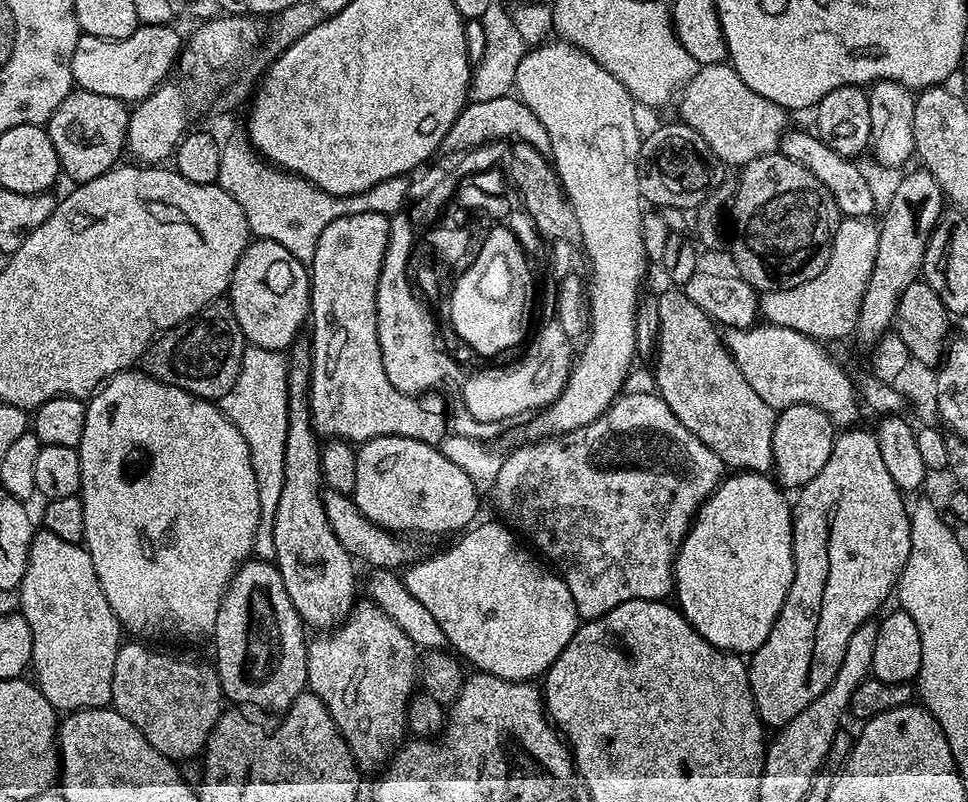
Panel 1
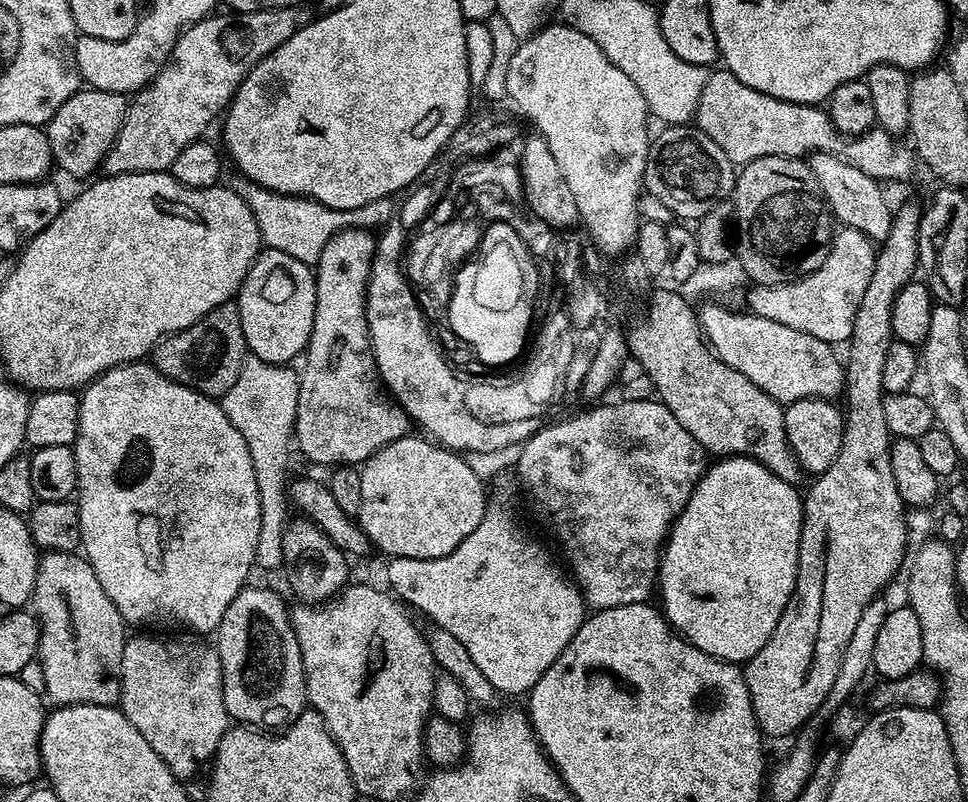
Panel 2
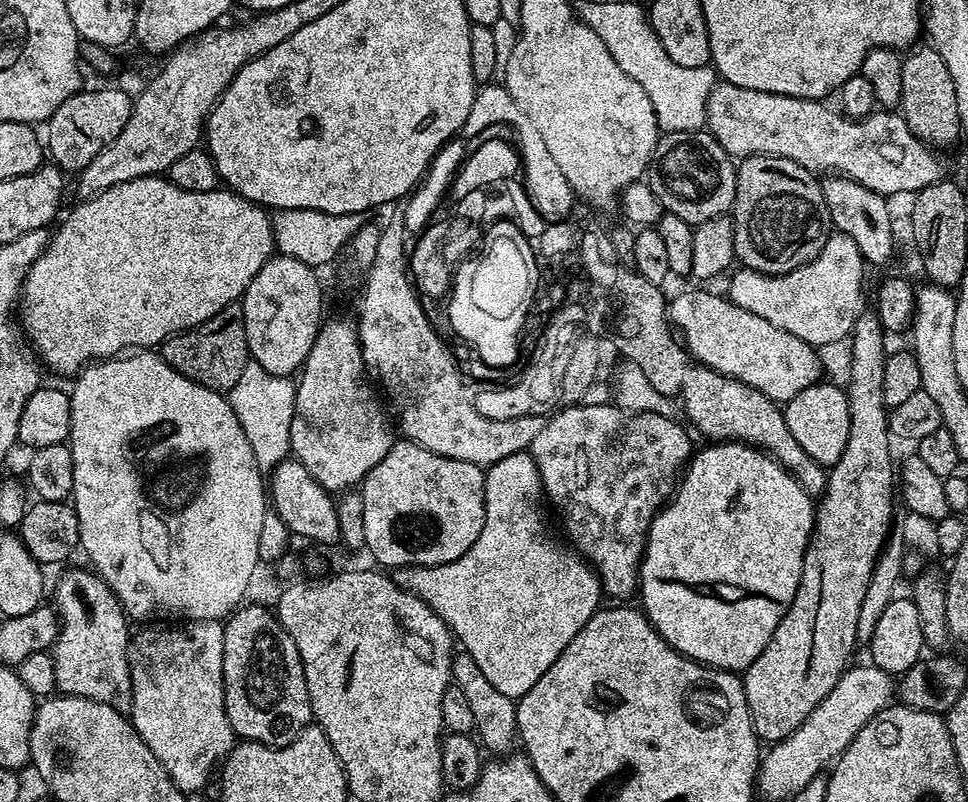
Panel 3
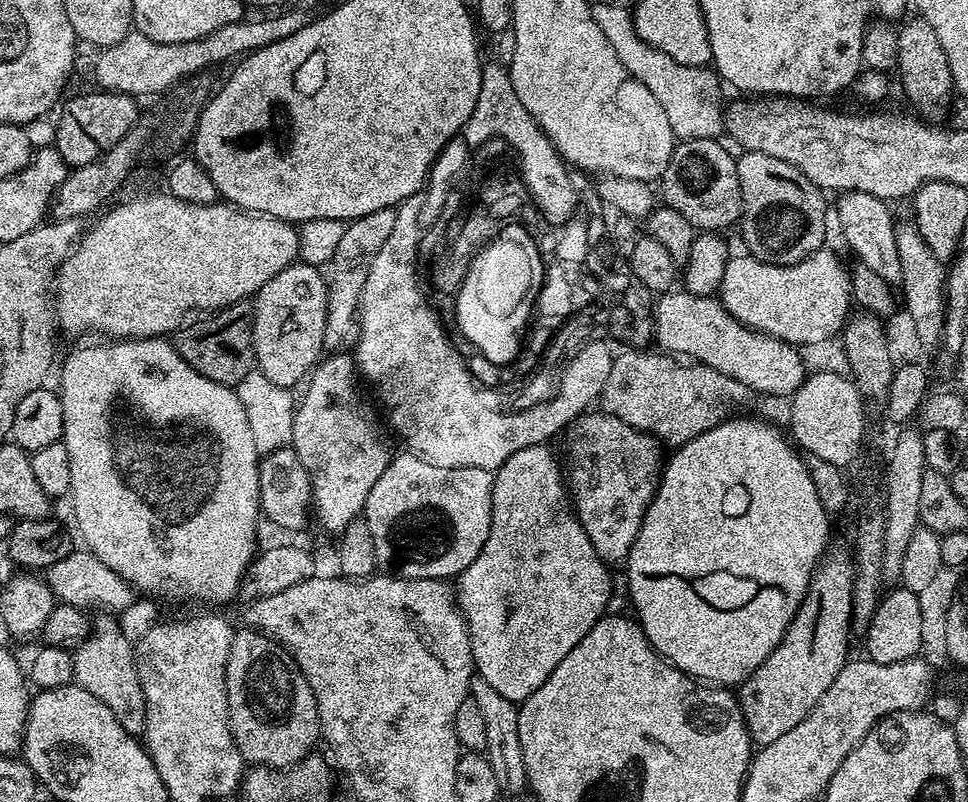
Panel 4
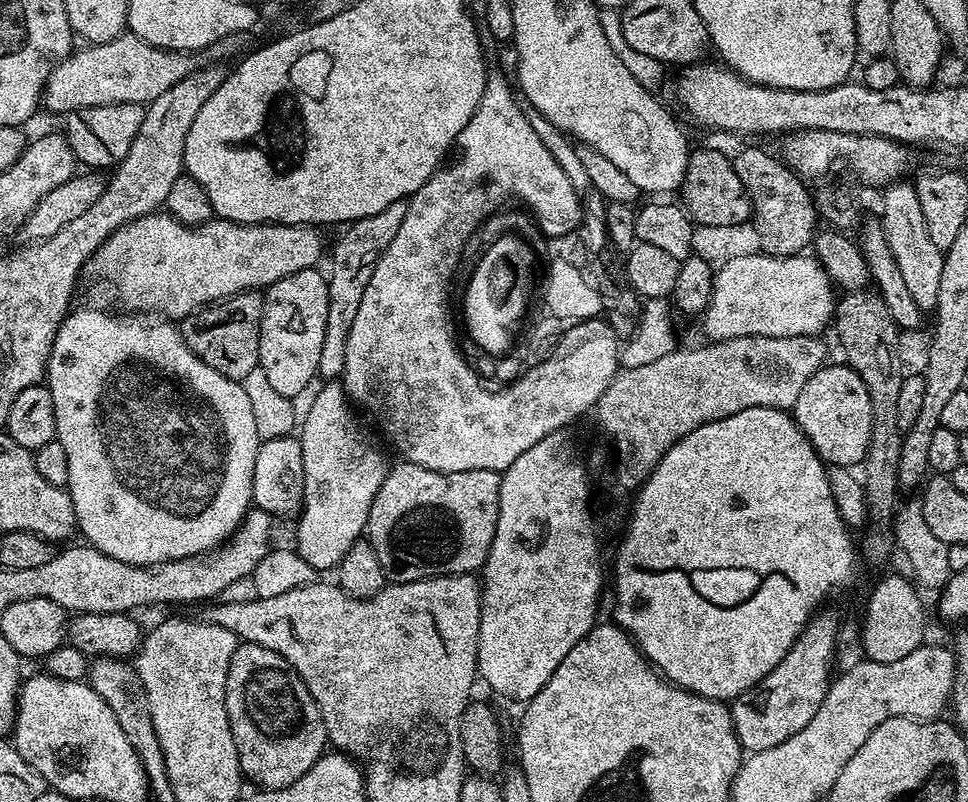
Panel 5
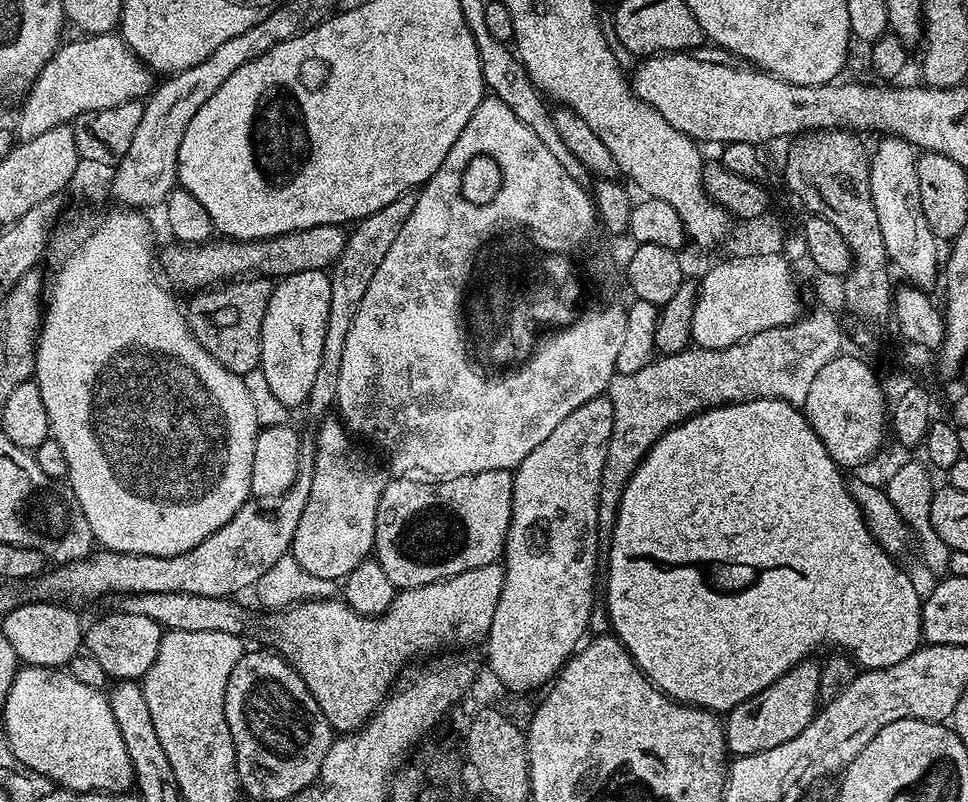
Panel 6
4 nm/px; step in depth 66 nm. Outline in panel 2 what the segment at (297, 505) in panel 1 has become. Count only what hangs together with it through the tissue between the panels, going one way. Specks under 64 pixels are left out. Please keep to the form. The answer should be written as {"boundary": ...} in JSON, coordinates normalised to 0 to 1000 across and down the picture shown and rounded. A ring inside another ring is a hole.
{"boundary":[[[306,646],[293,660],[293,702],[302,717],[302,733],[314,751],[343,747],[361,727],[361,695],[326,653],[317,646]]]}

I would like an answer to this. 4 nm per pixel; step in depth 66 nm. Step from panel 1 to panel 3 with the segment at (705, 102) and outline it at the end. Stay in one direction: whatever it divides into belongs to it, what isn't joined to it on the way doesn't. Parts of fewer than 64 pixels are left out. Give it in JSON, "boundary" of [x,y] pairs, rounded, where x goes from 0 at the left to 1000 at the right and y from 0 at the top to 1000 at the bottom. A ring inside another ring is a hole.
{"boundary":[[[744,102],[731,123],[729,160],[757,197],[771,195],[816,197],[816,202],[824,202],[824,207],[829,207],[834,214],[872,219],[914,247],[930,244],[933,239],[939,242],[951,239],[954,234],[969,227],[976,218],[975,209],[967,196],[970,193],[942,166],[933,143],[921,137],[902,137],[897,145],[881,147],[873,145],[863,133],[854,135],[853,131],[851,125],[820,122]]]}

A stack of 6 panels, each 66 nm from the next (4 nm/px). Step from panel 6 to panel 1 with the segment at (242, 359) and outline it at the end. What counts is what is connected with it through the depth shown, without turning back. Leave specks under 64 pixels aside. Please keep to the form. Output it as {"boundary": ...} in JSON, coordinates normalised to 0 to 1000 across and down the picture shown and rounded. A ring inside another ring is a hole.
{"boundary":[[[235,373],[220,374],[202,394],[166,414],[147,445],[148,463],[210,499],[225,501],[248,465],[254,425]]]}

